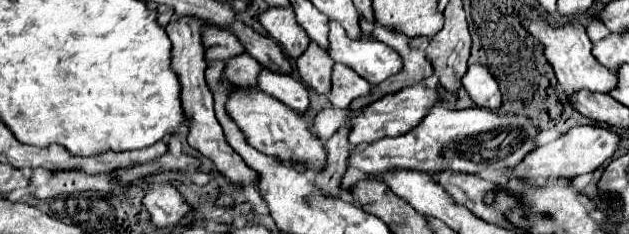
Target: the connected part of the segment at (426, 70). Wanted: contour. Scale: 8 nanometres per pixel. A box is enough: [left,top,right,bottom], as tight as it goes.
[349,24,433,112]

